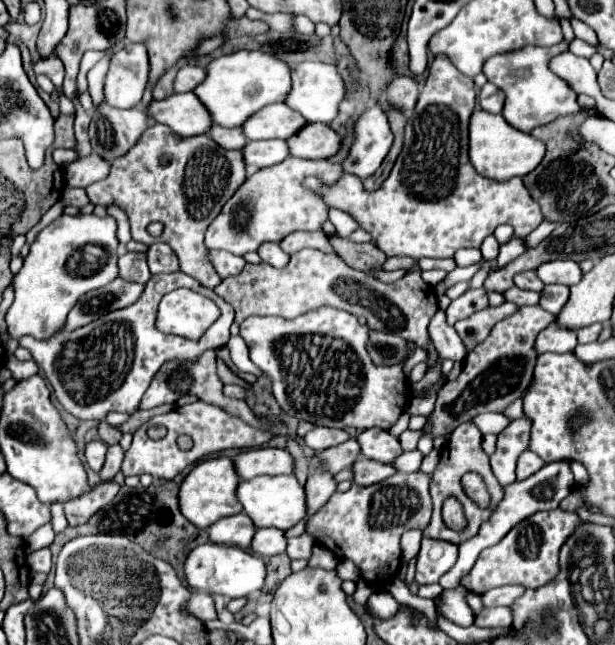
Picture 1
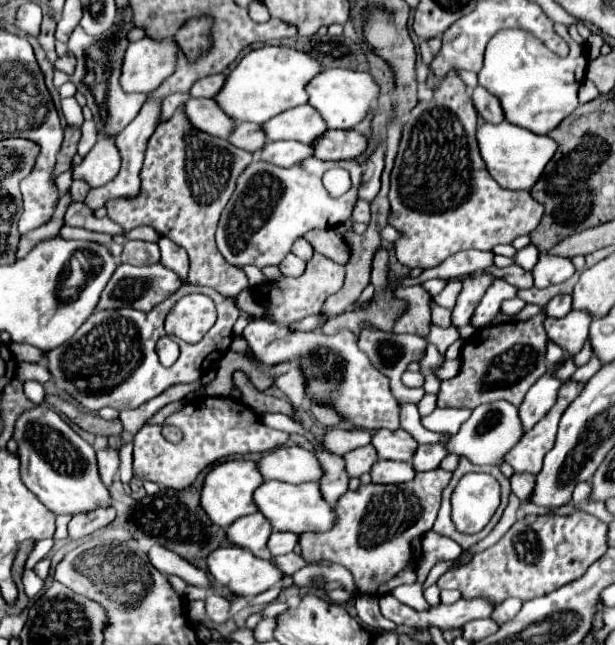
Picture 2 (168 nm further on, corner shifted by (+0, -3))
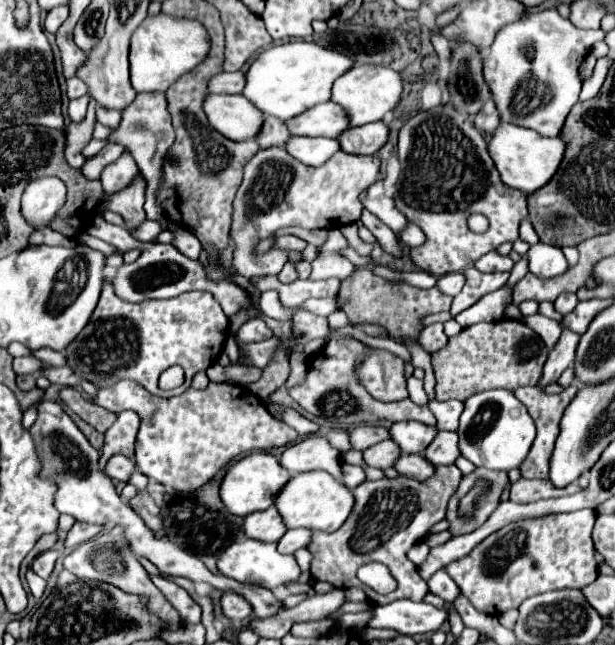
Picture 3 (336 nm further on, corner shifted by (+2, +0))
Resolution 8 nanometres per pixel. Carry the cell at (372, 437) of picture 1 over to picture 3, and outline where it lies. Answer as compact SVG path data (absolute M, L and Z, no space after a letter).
M397 422L389 428L391 438L401 446L401 452L405 454L417 454L423 452L427 448L427 444L431 444L431 440L435 438L437 426L427 426L427 424L419 424L419 422Z

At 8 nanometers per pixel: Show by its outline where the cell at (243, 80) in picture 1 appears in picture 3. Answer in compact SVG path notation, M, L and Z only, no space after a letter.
M289 42L269 46L247 70L247 84L243 96L247 96L261 112L269 116L277 116L281 120L295 118L305 110L329 102L331 100L331 84L349 68L353 68L355 60L335 52L331 48L323 48L315 42Z

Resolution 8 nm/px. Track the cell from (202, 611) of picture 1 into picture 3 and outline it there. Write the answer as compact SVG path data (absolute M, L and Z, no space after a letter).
M225 592L221 598L221 608L223 614L233 620L233 622L241 622L245 618L249 618L253 614L253 608L247 600L243 600L243 596L235 594L235 592Z

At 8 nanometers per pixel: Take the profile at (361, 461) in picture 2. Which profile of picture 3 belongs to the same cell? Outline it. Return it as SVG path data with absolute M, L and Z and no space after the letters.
M385 440L385 442L379 442L371 448L365 450L367 456L365 456L365 462L369 466L375 466L375 468L381 468L381 470L387 470L395 464L395 460L401 456L399 454L399 446L393 444L393 440Z

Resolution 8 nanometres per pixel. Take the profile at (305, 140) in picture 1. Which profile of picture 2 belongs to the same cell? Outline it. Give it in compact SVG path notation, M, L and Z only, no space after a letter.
M325 131L317 143L313 143L313 155L321 161L353 159L365 149L367 141L357 131Z

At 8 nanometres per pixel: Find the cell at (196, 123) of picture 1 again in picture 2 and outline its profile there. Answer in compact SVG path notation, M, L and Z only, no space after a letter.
M189 99L185 105L185 115L193 127L205 131L213 137L229 137L233 131L233 121L217 107L213 99Z

